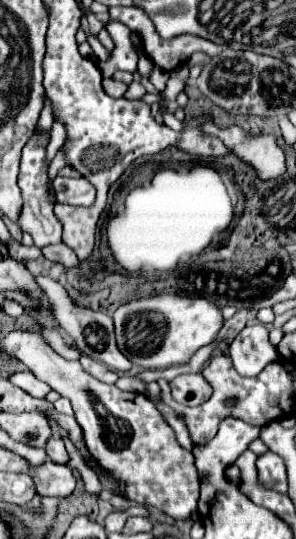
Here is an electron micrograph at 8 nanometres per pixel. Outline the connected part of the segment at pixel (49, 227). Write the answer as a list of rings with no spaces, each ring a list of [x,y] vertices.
[[[35,133],[23,149],[21,171],[19,171],[19,187],[23,193],[23,211],[19,217],[19,225],[23,231],[29,231],[37,247],[47,247],[61,241],[61,223],[53,215],[53,205],[47,201],[47,167],[45,167],[45,147],[49,143],[49,135]]]

